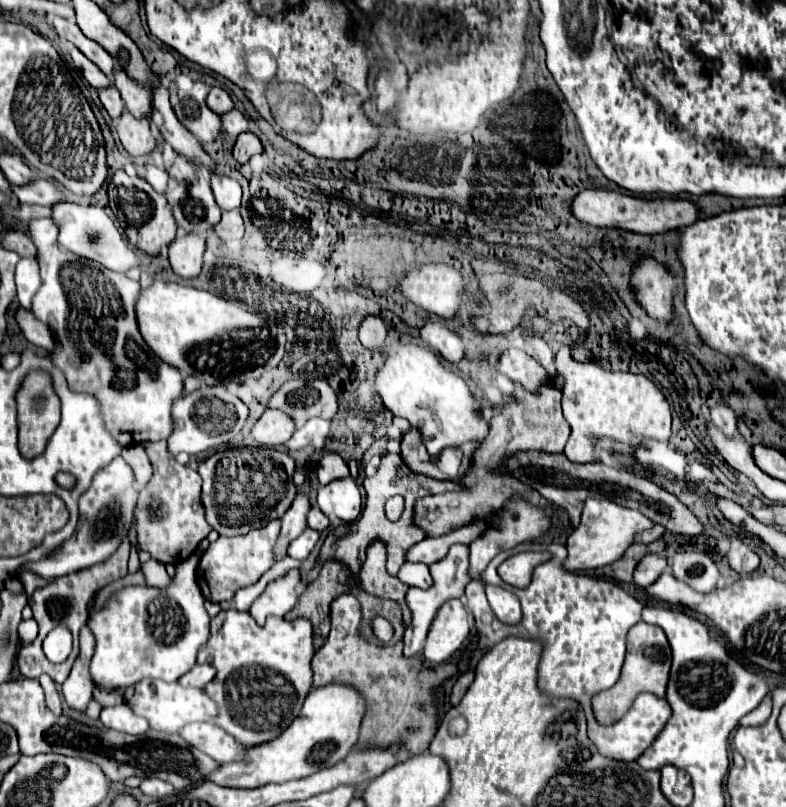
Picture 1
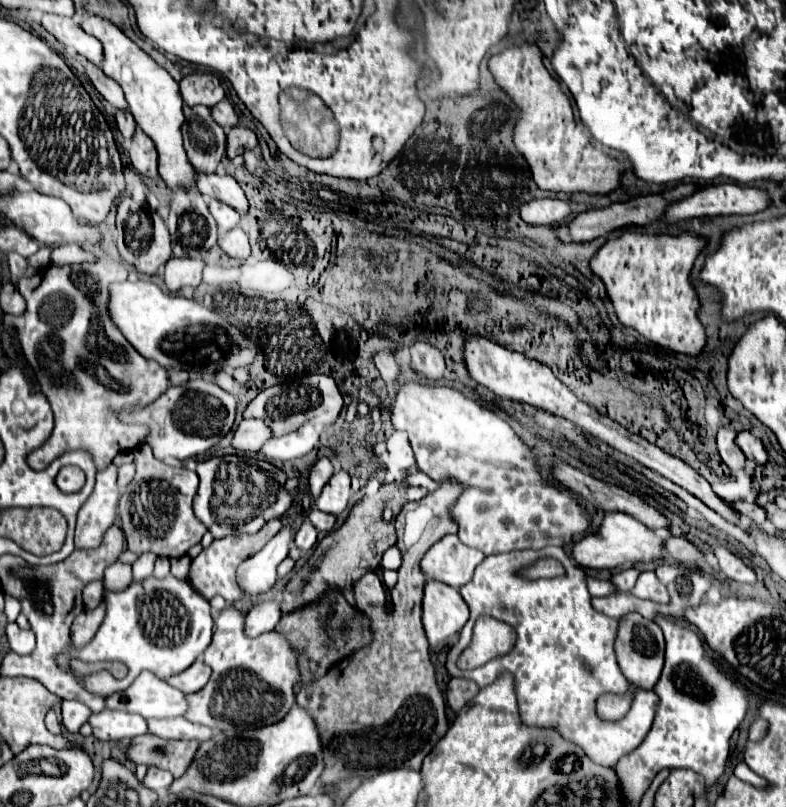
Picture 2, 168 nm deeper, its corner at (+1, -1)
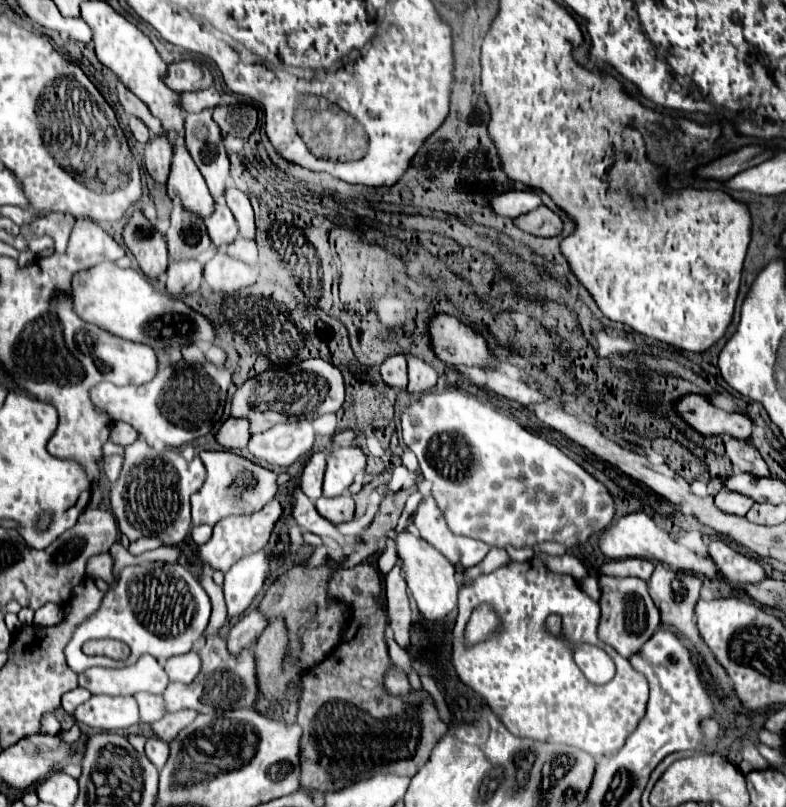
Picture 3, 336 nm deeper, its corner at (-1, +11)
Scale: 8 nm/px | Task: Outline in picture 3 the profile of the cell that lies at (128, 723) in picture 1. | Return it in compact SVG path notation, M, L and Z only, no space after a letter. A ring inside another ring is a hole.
M91 696L73 716L91 728L125 730L139 724L139 706L131 696Z

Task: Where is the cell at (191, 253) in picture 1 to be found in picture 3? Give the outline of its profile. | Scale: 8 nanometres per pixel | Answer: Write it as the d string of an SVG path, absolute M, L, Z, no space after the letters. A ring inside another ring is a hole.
M197 260L171 262L167 268L167 292L171 296L193 294L203 280L203 266Z

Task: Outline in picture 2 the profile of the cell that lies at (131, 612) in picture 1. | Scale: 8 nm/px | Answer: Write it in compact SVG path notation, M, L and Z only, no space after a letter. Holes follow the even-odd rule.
M173 574L161 580L151 576L141 582L133 582L121 592L107 592L105 604L105 620L79 658L83 662L121 662L129 672L123 680L99 678L105 680L101 682L105 684L103 688L107 688L103 694L127 688L143 670L151 670L161 680L167 680L169 676L187 670L211 644L211 604L195 594L187 580L179 580Z

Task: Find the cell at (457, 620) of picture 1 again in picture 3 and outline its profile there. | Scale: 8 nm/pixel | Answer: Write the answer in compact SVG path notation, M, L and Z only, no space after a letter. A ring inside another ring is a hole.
M401 530L395 534L395 546L397 546L397 556L401 560L403 576L407 580L411 596L417 602L417 608L423 614L423 618L441 620L449 612L453 612L457 608L457 592L459 592L455 566L441 552L437 552L429 542L425 542L421 536L409 530Z

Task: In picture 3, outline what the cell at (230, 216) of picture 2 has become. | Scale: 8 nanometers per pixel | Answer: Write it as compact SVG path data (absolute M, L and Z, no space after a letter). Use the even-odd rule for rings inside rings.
M223 204L215 208L215 214L209 220L205 220L205 228L207 228L209 238L215 248L223 248L223 246L231 244L239 234L237 222L235 222L231 210Z

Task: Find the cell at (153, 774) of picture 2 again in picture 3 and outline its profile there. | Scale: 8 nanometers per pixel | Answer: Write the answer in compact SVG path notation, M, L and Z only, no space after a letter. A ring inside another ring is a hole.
M151 736L147 738L145 754L157 768L161 768L169 758L169 744L165 744L163 740L157 740L157 736Z

